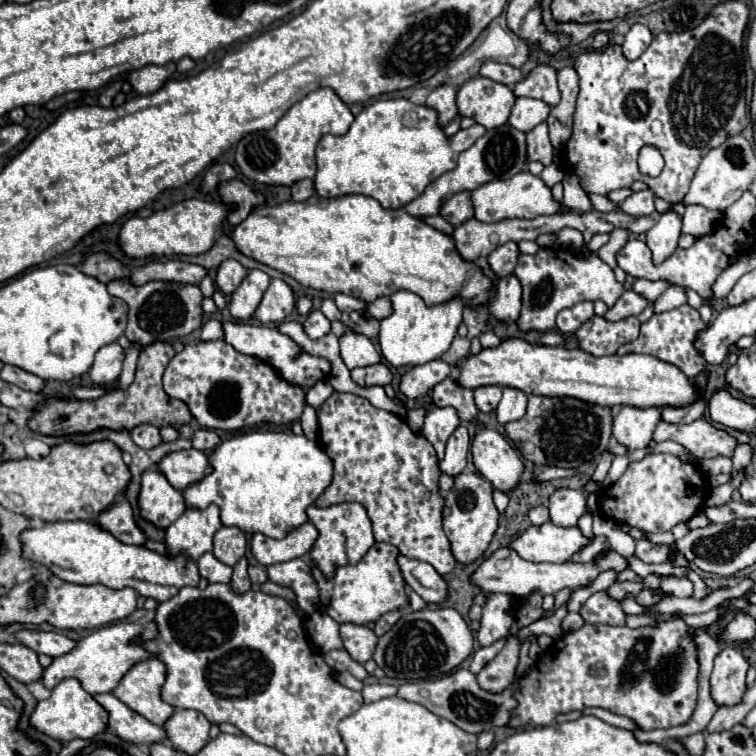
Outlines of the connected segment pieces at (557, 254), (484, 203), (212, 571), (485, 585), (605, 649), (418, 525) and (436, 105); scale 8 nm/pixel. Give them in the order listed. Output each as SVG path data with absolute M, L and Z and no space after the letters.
M542 247L536 255L520 255L514 275L522 283L522 313L518 317L518 327L522 331L552 331L556 327L556 315L572 307L580 301L596 301L602 299L608 307L616 303L622 295L624 285L620 285L614 277L614 271L596 255L590 253L588 257L580 257L568 249L552 249Z
M522 171L508 181L490 181L470 193L474 207L474 219L482 223L496 223L504 219L534 219L538 215L554 215L562 209L560 203L552 199L550 189L542 183L540 177L534 177L528 171Z
M204 553L198 559L198 569L208 583L228 583L232 579L232 567L224 565L214 557L214 553Z
M504 547L504 549L498 549L490 559L486 559L478 571L472 575L472 581L480 585L482 591L486 593L510 593L510 595L516 595L520 599L532 595L534 591L538 591L540 595L554 595L562 589L570 589L570 591L576 591L580 587L586 587L590 585L600 573L608 571L608 569L614 569L616 573L628 569L628 559L622 557L620 553L616 553L614 549L608 549L604 551L602 555L598 555L596 559L592 559L590 563L572 563L572 561L566 561L566 563L560 563L560 565L554 565L554 563L530 563L530 561L524 561L514 549L510 547Z
M672 617L668 621L658 621L656 627L630 629L626 625L604 625L590 623L578 631L570 631L556 639L550 649L546 649L534 669L522 677L522 691L518 693L518 711L510 727L520 725L550 725L558 713L582 711L584 707L602 707L616 715L626 715L634 719L644 731L668 729L686 725L696 709L698 699L698 643L694 641L694 627L686 625L682 617Z
M354 393L330 395L318 415L320 445L334 461L332 485L316 499L318 507L358 501L368 509L374 539L398 547L408 559L430 563L438 575L448 575L456 561L442 531L442 495L438 493L438 459L422 435L414 435L404 419L376 409Z
M440 85L436 87L428 99L426 105L438 113L438 125L446 127L450 121L458 117L458 107L456 107L456 89L450 85Z

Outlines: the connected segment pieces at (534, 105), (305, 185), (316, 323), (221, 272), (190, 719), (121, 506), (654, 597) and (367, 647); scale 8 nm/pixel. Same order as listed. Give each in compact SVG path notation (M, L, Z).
M518 97L512 107L512 113L508 117L508 125L526 133L526 131L534 129L538 123L546 121L548 113L550 113L550 107L544 101Z
M302 179L292 185L292 201L306 201L312 195L314 195L312 179Z
M310 311L310 315L306 317L306 333L314 341L330 333L330 321L322 315L322 311Z
M226 259L226 261L218 267L216 285L218 285L218 289L220 289L224 295L230 295L230 293L242 283L244 277L246 277L246 269L244 269L238 261Z
M178 709L164 723L168 739L178 751L196 755L210 741L210 721L192 709Z
M120 495L116 499L116 503L98 517L98 523L100 523L100 527L110 531L122 543L130 543L130 545L144 545L146 543L146 535L136 525L132 507L124 495Z
M644 589L644 591L640 591L640 595L636 597L636 601L640 603L640 605L644 605L644 607L650 607L650 605L656 605L658 601L662 601L666 595L664 593L656 593L656 591L652 591L652 589Z
M342 623L340 625L340 637L344 641L344 649L350 653L350 657L354 661L366 663L368 659L372 659L378 637L366 625Z

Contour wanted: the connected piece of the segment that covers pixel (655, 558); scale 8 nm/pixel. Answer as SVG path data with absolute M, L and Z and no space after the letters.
M638 541L636 543L636 557L644 563L666 563L670 561L670 545L654 545L650 541Z

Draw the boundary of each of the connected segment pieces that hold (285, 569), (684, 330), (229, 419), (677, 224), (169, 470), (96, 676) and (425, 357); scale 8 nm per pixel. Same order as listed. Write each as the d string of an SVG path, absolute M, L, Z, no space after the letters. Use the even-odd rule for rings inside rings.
M304 559L270 565L268 579L278 585L290 587L296 593L298 607L304 615L310 615L318 609L318 587L310 575L310 565Z
M682 305L678 309L666 311L666 313L654 313L646 323L642 323L642 331L640 337L632 343L626 343L618 349L618 355L628 355L628 353L646 353L646 355L654 355L660 361L672 363L676 365L688 379L694 379L702 369L706 369L706 359L704 355L696 349L696 339L700 335L700 331L704 331L708 327L708 323L704 323L698 315L698 311L690 305Z
M198 341L176 353L164 371L164 391L188 405L190 413L208 429L242 429L260 421L290 423L302 415L304 391L286 383L278 371L258 357L238 353L226 341Z
M668 211L660 221L646 233L646 243L652 249L654 263L662 263L678 247L678 237L682 229L682 217L676 211Z
M198 449L170 453L158 463L158 469L178 491L184 491L186 487L202 481L206 475L214 471L208 461L208 455Z
M148 621L148 623L116 623L116 625L102 627L102 629L94 631L94 633L90 633L88 637L80 639L78 645L74 647L74 651L66 653L62 657L56 657L54 663L44 669L42 683L48 689L52 689L62 679L76 677L82 683L82 687L92 695L112 693L116 689L116 685L120 683L120 679L130 671L130 667L134 667L136 663L146 661L150 657L156 657L154 653L142 649L142 645L140 645L140 643L152 641L156 637L158 637L156 621ZM132 639L140 639L140 643L136 643Z
M396 291L390 295L390 301L392 301L392 313L380 321L380 333L378 333L382 355L390 365L414 367L438 359L442 357L444 351L448 351L452 339L456 337L458 325L462 323L464 303L460 299L426 307L418 295L410 291Z

